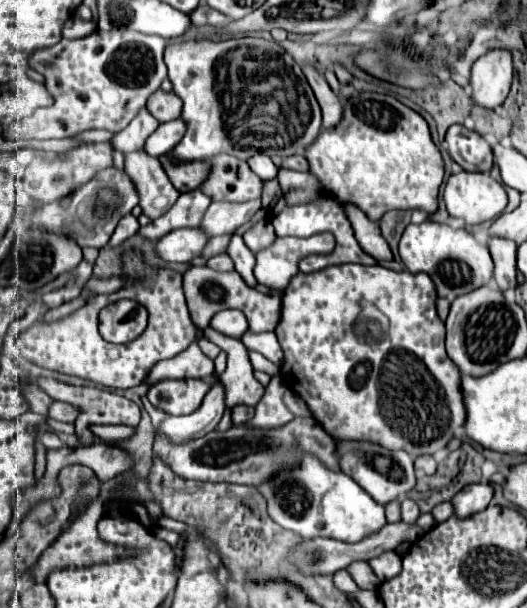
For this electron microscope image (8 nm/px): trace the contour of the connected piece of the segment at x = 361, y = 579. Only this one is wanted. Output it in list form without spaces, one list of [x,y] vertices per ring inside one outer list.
[[[354,562],[348,572],[352,574],[352,580],[362,588],[362,590],[376,590],[382,582],[380,578],[374,574],[372,566],[368,562]]]

